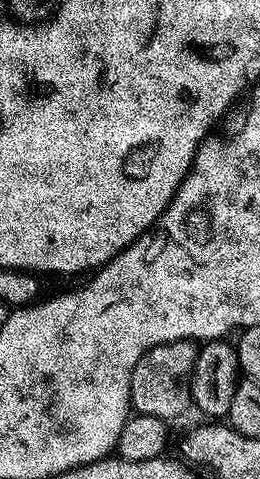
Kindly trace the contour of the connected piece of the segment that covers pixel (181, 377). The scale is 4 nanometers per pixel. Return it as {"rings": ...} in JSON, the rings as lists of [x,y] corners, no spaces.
{"rings":[[[192,340],[168,341],[162,345],[151,347],[135,363],[135,371],[131,375],[130,406],[138,414],[159,416],[165,422],[172,422],[172,417],[181,417],[191,409],[191,378],[197,363],[198,346]]]}

